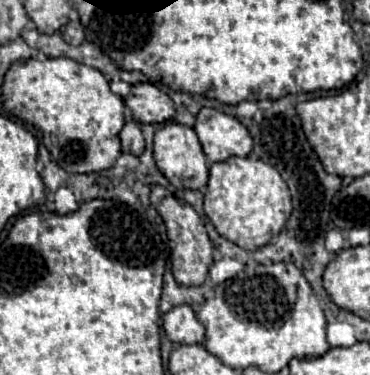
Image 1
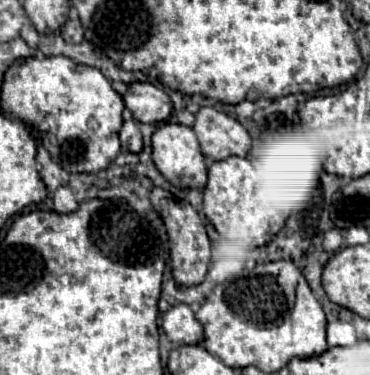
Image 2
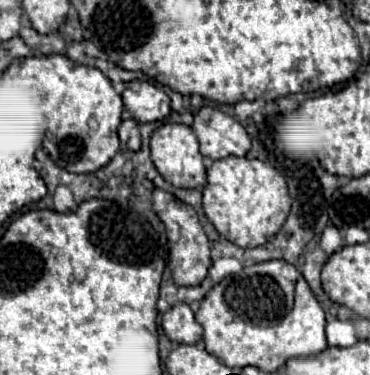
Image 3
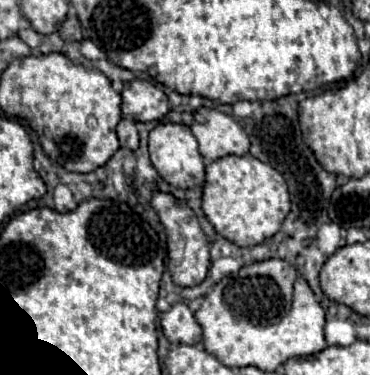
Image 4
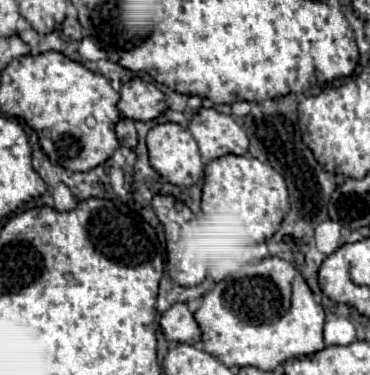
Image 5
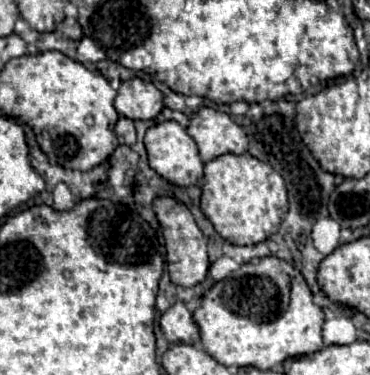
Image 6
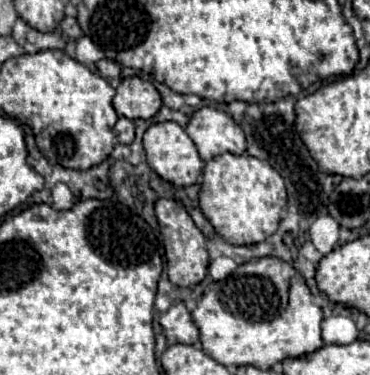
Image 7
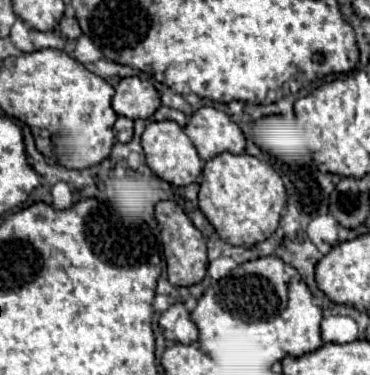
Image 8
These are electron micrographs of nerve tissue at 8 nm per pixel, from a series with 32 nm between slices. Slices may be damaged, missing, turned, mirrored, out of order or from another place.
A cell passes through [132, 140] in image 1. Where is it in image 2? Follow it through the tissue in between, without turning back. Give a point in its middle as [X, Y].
[132, 141]

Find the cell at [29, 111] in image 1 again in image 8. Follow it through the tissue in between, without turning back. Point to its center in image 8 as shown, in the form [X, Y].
[68, 109]

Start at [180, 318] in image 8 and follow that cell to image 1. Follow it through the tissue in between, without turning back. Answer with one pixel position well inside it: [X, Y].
[180, 324]

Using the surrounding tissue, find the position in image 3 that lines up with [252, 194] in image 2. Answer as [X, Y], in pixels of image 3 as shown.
[252, 194]

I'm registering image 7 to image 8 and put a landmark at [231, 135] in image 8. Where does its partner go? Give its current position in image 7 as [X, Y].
[231, 135]

